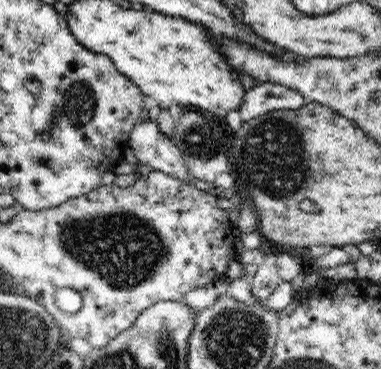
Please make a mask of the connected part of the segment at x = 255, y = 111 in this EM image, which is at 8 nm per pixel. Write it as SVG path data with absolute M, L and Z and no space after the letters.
M260 82L247 92L245 109L240 111L242 121L278 112L302 112L311 103L301 91L281 83Z

